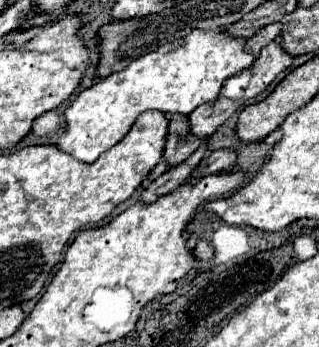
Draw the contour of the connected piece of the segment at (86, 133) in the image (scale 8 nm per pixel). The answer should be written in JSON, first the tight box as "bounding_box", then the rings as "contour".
{"bounding_box":[56,31,254,163],"contour":[[[192,31],[188,37],[166,43],[158,51],[132,61],[124,71],[112,73],[102,83],[94,83],[92,87],[88,87],[76,99],[70,101],[70,105],[64,109],[64,117],[66,117],[64,135],[58,139],[56,147],[74,155],[80,163],[94,163],[100,157],[100,153],[114,147],[130,131],[136,117],[148,109],[156,109],[164,115],[174,115],[174,113],[190,115],[202,103],[210,103],[218,97],[224,79],[228,79],[234,73],[240,73],[242,69],[252,67],[254,57],[244,51],[244,43],[246,43],[244,39],[226,37],[226,33],[220,31],[206,31],[206,33]]]}

